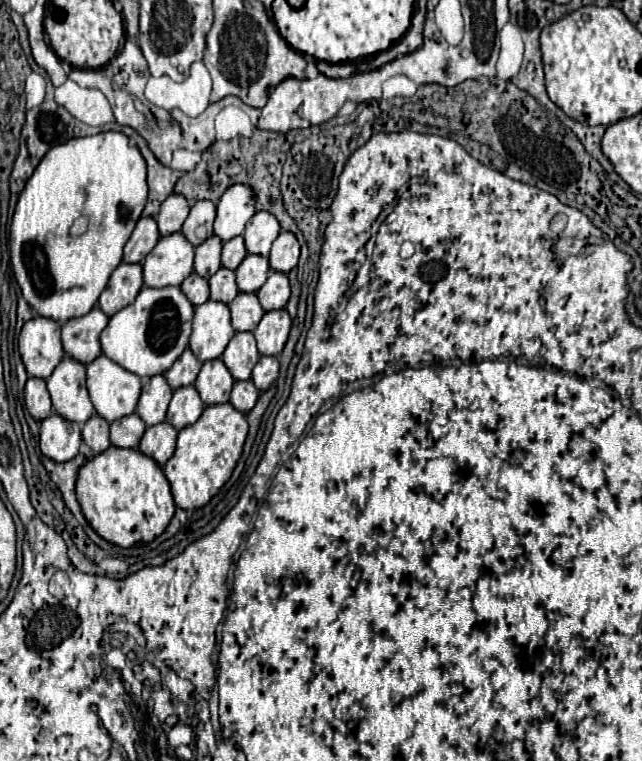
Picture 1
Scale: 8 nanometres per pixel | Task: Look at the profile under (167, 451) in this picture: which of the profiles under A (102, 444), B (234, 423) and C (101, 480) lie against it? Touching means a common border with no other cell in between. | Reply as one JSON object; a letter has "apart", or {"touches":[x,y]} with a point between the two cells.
{"A":"apart","B":{"touches":[174,449]},"C":{"touches":[149,456]}}

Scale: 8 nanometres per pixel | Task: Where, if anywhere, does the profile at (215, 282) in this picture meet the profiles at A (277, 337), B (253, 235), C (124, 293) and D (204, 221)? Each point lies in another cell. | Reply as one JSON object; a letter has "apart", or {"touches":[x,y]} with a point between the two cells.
{"A":"apart","B":"apart","C":"apart","D":"apart"}

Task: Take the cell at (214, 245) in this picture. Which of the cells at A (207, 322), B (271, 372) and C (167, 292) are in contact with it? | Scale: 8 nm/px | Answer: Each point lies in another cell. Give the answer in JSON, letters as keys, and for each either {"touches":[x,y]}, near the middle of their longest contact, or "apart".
{"A":"apart","B":"apart","C":"apart"}

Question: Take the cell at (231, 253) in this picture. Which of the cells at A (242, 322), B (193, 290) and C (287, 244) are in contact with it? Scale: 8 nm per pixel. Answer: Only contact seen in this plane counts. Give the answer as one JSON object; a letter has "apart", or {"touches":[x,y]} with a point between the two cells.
{"A":"apart","B":"apart","C":"apart"}

